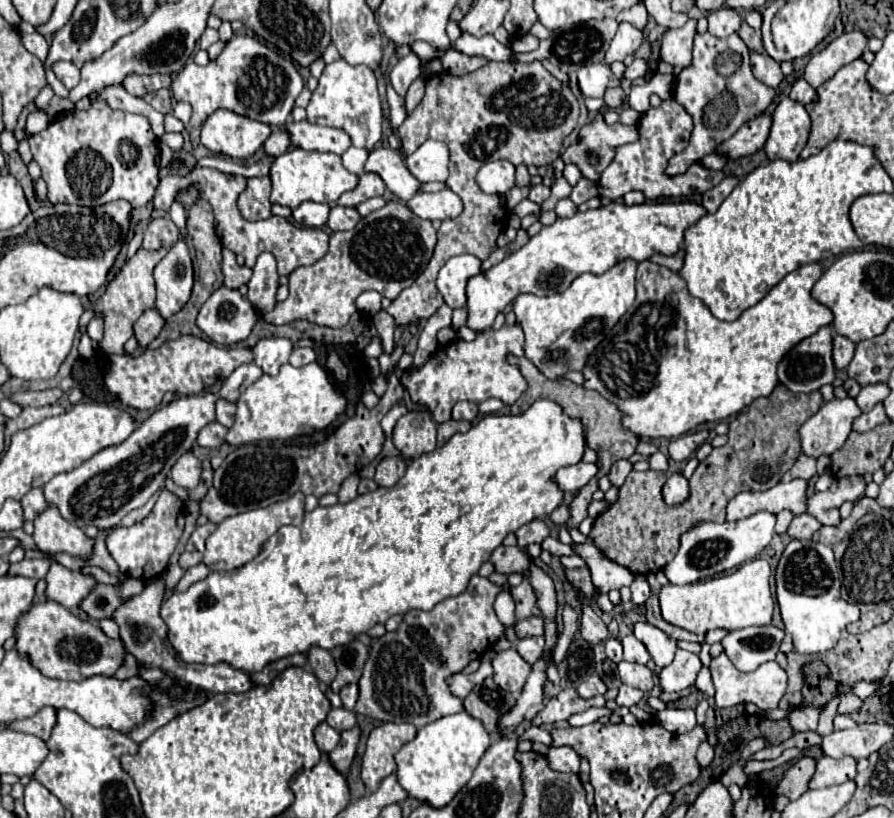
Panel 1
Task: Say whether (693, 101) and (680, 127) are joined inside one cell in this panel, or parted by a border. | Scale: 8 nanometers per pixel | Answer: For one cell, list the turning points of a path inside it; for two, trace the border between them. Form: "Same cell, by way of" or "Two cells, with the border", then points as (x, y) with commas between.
Two cells, with the border (674, 97), (679, 104), (682, 104), (687, 109), (690, 117), (693, 117), (694, 124), (689, 145), (680, 154), (676, 155)

